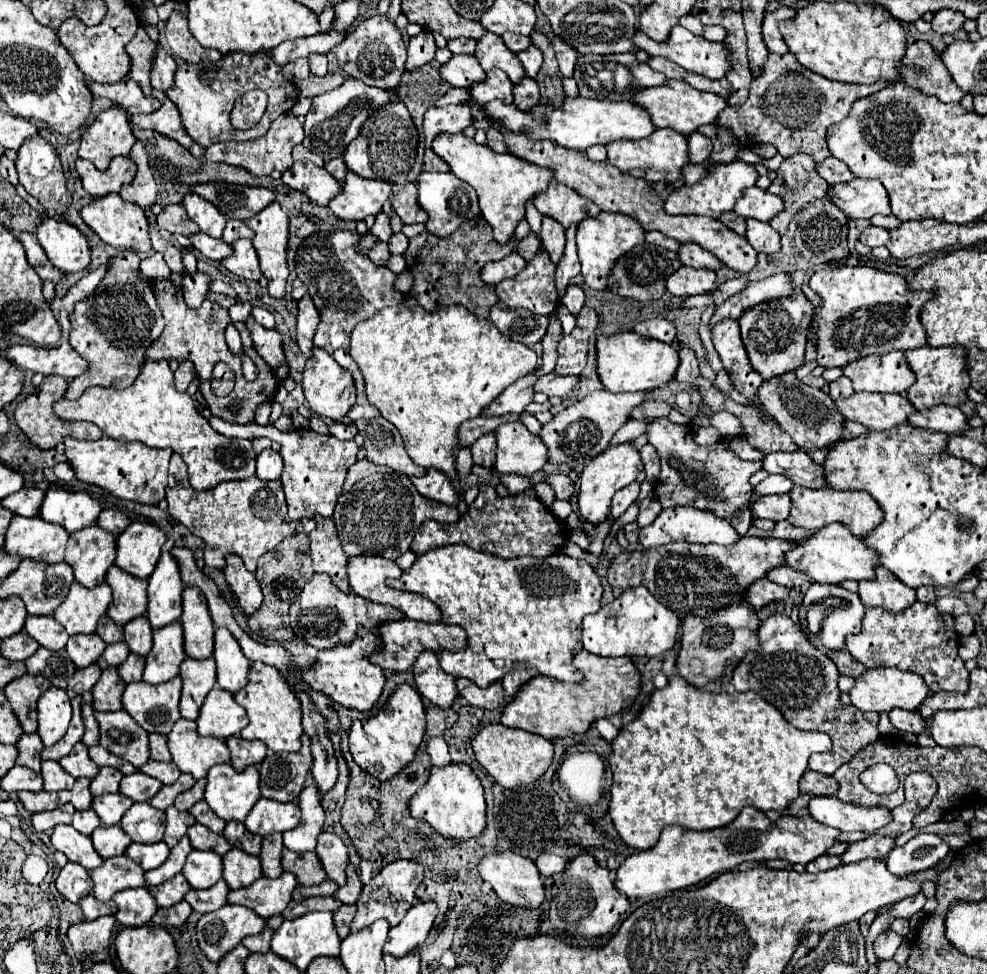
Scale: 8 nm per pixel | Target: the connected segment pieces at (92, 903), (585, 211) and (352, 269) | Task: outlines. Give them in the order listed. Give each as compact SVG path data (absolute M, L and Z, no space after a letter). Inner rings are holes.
M94 895L84 897L84 899L80 901L80 907L82 907L86 919L98 919L98 917L102 917L102 915L112 915L110 905L98 901Z
M556 179L550 181L546 193L534 197L534 205L542 215L556 219L566 229L570 225L578 225L586 217L596 217L600 213L600 207L596 203L578 195L574 189L558 183Z
M332 231L332 233L314 233L308 237L298 253L296 253L296 273L304 281L304 285L310 289L310 297L320 311L320 325L314 335L314 345L326 349L340 367L352 373L358 399L354 409L350 409L348 417L352 421L356 419L374 419L380 417L380 411L368 403L366 391L364 391L364 377L356 365L356 361L350 357L350 333L358 321L364 321L378 313L380 309L388 305L400 305L404 301L404 293L394 287L396 273L392 273L388 267L372 263L368 257L358 255L354 251L354 243L358 241L356 231Z

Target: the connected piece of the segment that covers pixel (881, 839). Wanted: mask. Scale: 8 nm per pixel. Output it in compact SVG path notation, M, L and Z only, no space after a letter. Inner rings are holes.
M870 835L858 843L852 843L846 853L842 853L842 863L856 863L856 861L862 861L862 859L868 859L868 857L874 857L874 859L880 859L880 857L886 857L892 847L894 847L894 837L884 837L884 835Z

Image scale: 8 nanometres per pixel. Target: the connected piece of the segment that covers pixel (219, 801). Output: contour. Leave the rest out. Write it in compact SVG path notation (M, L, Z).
M214 765L208 771L204 793L212 811L226 821L244 821L260 799L260 773L254 765L238 773L232 765Z

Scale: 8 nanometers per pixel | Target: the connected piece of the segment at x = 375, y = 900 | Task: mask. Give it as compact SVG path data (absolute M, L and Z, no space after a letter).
M398 859L390 865L386 865L378 875L372 877L372 881L368 885L362 887L362 895L356 903L358 911L354 915L354 921L352 921L350 929L360 931L360 929L368 927L370 923L374 923L376 919L386 919L392 927L398 925L404 919L404 915L408 913L408 909L414 905L416 889L422 881L424 881L424 869L416 861Z

